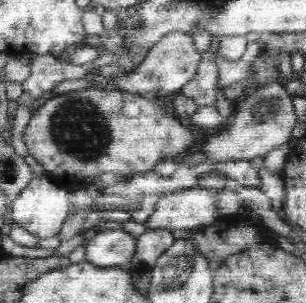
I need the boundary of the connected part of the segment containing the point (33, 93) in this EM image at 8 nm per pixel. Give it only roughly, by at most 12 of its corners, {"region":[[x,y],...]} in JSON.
{"region":[[51,53],[30,55],[31,72],[18,100],[30,106],[43,92],[84,78],[85,66]]}

